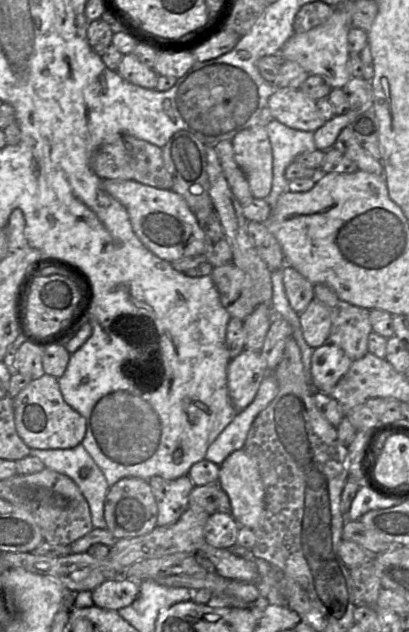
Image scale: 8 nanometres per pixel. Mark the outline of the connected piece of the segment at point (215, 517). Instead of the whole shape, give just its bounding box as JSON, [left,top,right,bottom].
[204,512,239,548]

